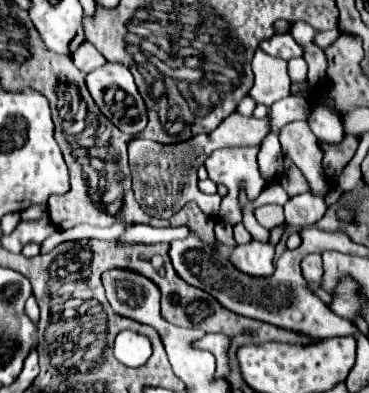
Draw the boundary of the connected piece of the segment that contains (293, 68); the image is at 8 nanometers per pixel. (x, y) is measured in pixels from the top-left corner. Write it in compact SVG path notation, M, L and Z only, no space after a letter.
M302 57L288 61L288 73L292 81L306 81L306 61Z

